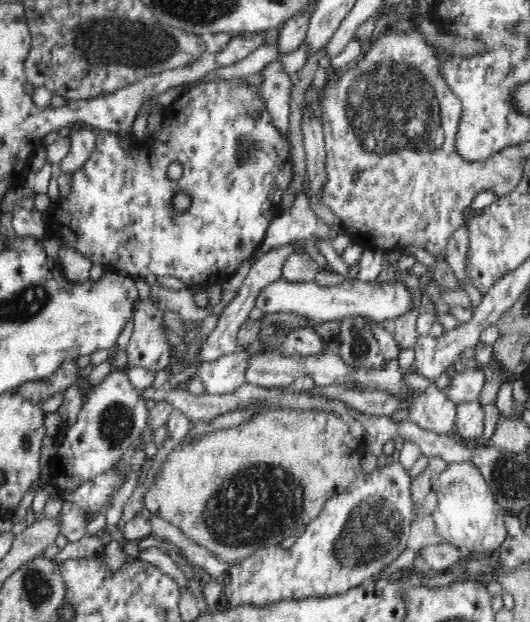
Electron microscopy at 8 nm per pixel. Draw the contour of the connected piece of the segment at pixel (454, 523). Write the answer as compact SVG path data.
M470 461L448 463L439 474L438 486L433 488L433 483L431 485L431 490L437 495L437 508L432 515L435 534L438 534L445 544L458 547L466 554L469 552L495 552L502 544L503 538L506 538L504 509L498 505L492 489L480 473L480 469Z

